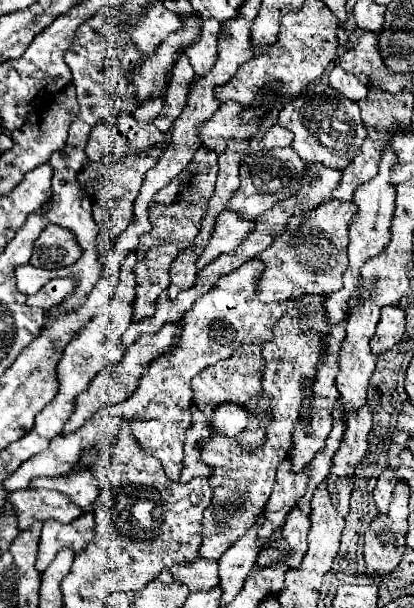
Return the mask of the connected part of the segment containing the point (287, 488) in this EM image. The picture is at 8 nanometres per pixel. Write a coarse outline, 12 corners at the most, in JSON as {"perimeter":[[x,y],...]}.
{"perimeter":[[290,452],[278,466],[258,528],[264,546],[304,496],[306,470],[290,470]]}

